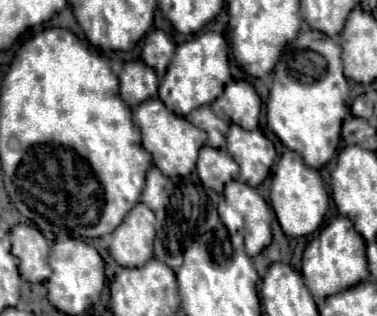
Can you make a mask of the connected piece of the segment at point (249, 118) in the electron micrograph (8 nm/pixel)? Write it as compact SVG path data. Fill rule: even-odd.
M233 81L225 87L225 93L211 105L215 115L229 123L237 123L243 129L257 129L259 127L259 113L261 113L261 99L251 83L247 81Z

